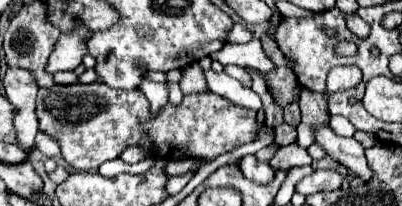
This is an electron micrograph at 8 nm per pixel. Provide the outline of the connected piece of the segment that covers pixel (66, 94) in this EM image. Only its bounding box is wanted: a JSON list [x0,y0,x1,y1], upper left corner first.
[36,82,258,172]

